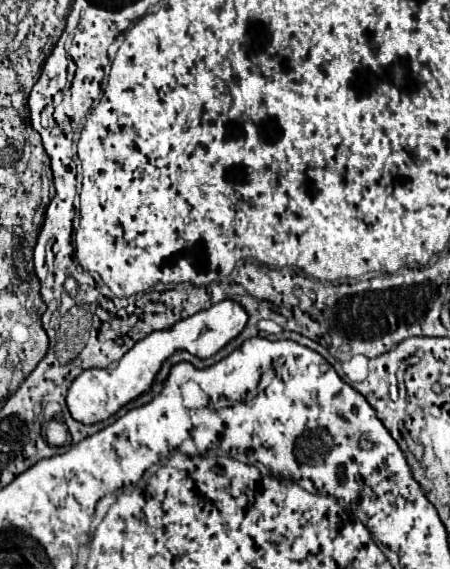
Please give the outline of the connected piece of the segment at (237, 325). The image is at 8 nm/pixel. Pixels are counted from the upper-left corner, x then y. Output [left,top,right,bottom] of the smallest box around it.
[66,299,248,425]

